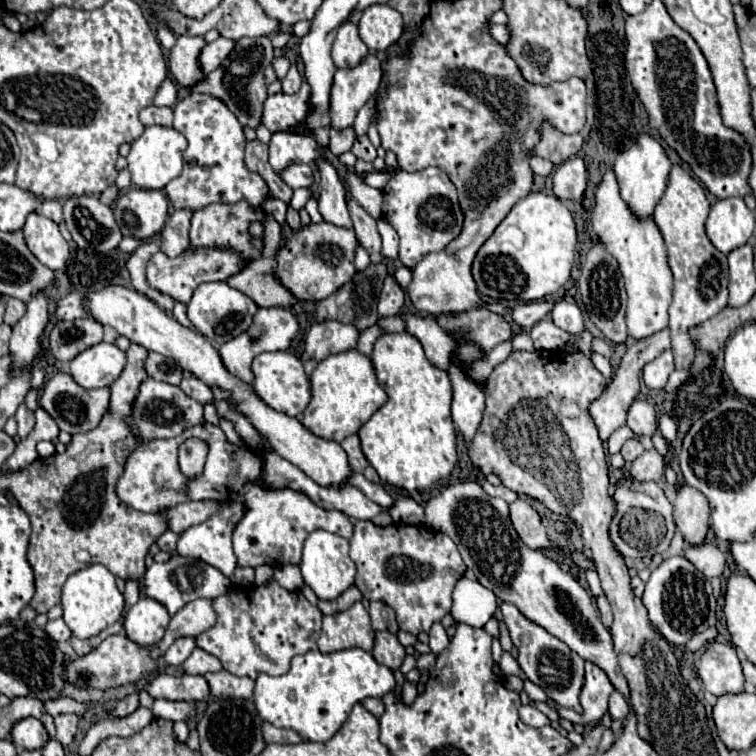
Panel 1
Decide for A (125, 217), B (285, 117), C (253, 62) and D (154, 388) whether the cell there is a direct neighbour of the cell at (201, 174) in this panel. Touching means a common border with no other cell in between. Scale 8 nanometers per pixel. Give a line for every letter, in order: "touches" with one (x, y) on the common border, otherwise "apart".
A: touches (167, 199)
B: apart
C: touches (223, 103)
D: apart

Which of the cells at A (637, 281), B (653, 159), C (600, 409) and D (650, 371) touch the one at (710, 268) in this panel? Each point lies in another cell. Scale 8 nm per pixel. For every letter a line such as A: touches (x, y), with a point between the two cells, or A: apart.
A: touches (667, 265)
B: touches (664, 191)
C: touches (669, 337)
D: touches (673, 358)

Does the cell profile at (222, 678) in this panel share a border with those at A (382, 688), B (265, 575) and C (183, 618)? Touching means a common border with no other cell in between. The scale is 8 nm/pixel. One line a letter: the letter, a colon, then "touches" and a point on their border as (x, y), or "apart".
A: touches (253, 689)
B: apart
C: apart

